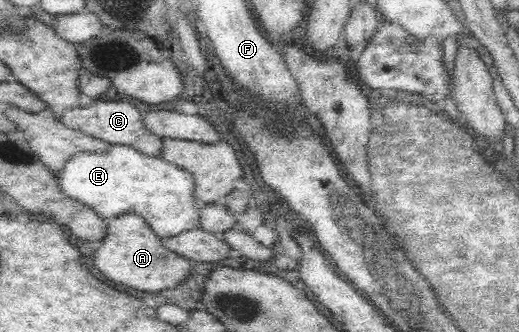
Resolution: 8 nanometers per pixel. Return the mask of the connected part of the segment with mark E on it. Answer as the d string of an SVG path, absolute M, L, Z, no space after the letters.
M114 144L108 155L84 153L72 157L60 173L60 182L66 194L86 201L86 204L98 209L102 217L113 220L128 213L138 213L164 239L200 229L202 225L202 204L194 193L196 176L182 166L164 158L150 157L129 146Z

